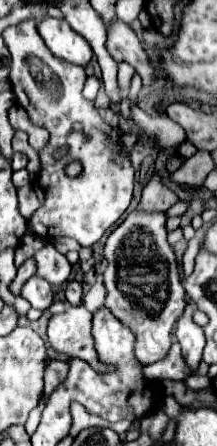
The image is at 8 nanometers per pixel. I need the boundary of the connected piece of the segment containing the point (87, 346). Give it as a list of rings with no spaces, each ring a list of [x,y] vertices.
[[[68,306],[64,314],[50,318],[48,342],[60,354],[92,362],[90,366],[94,366],[96,370],[110,370],[106,364],[98,362],[90,330],[92,314],[84,306]]]

